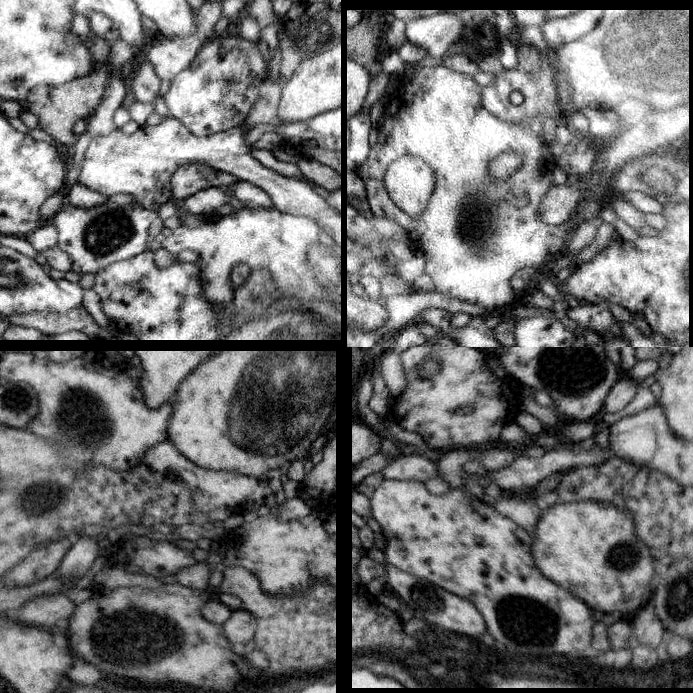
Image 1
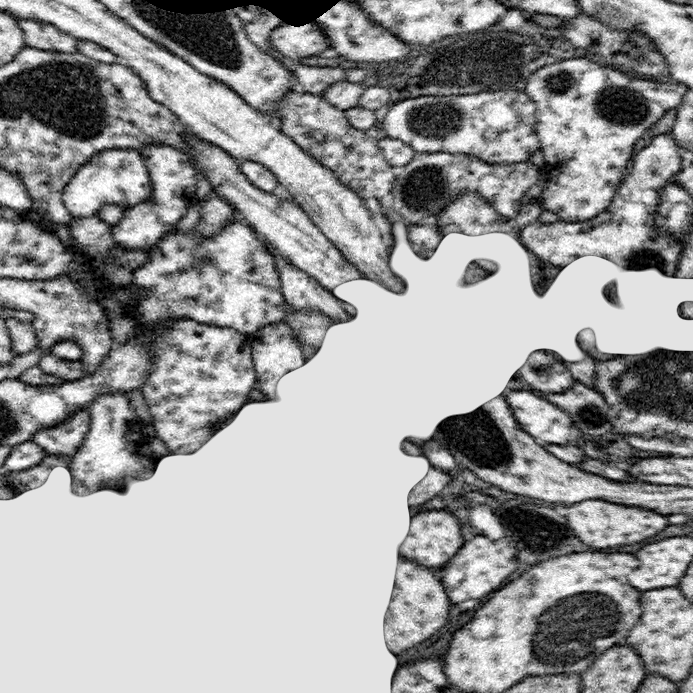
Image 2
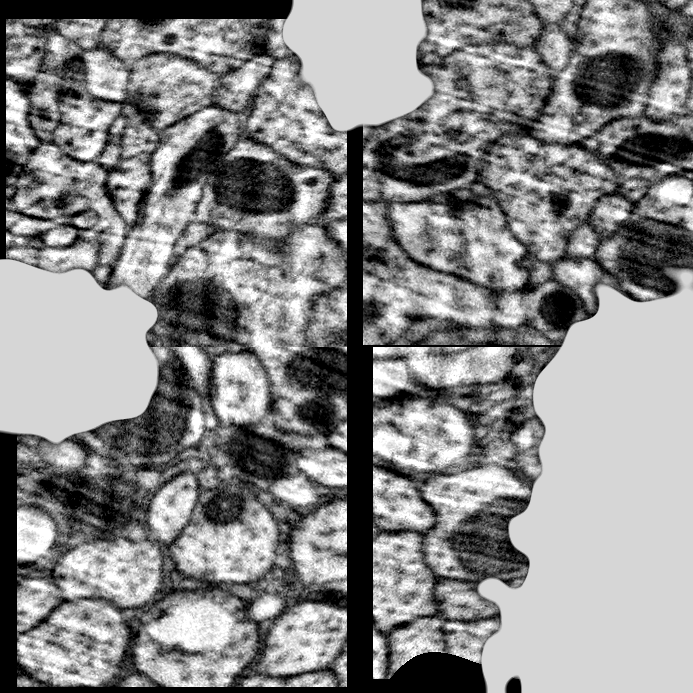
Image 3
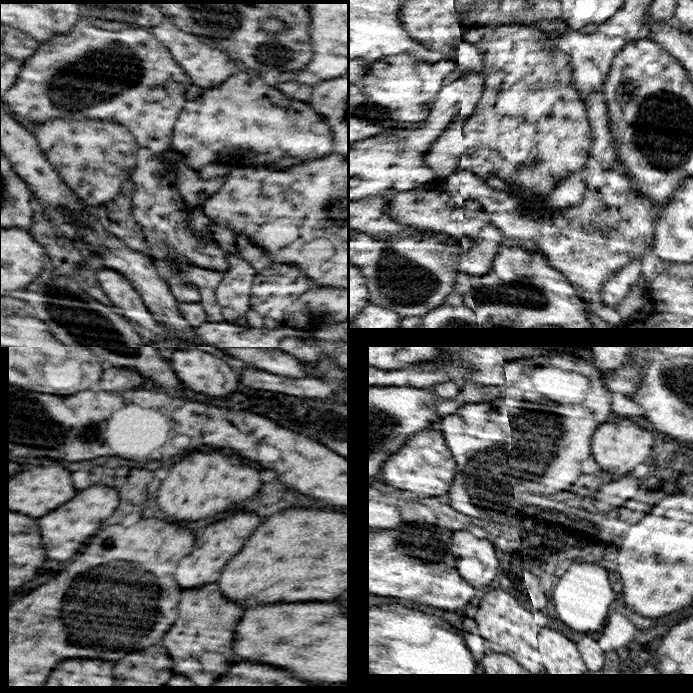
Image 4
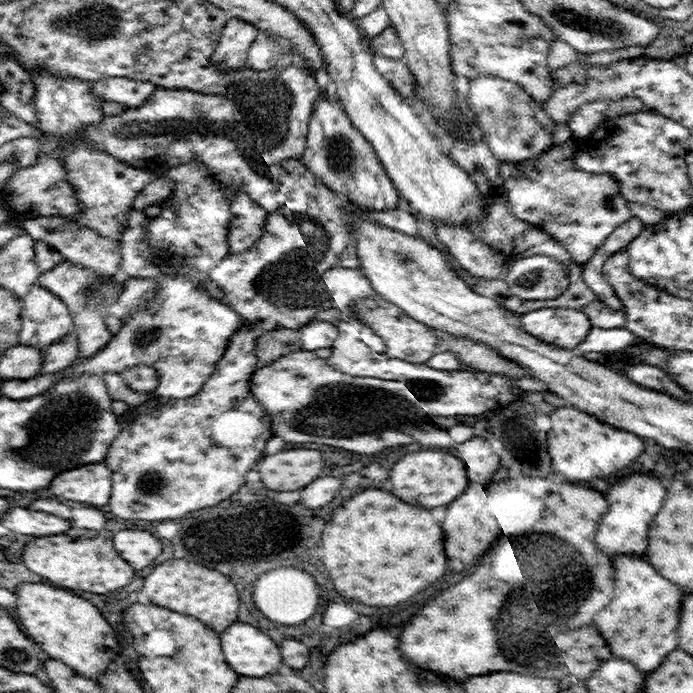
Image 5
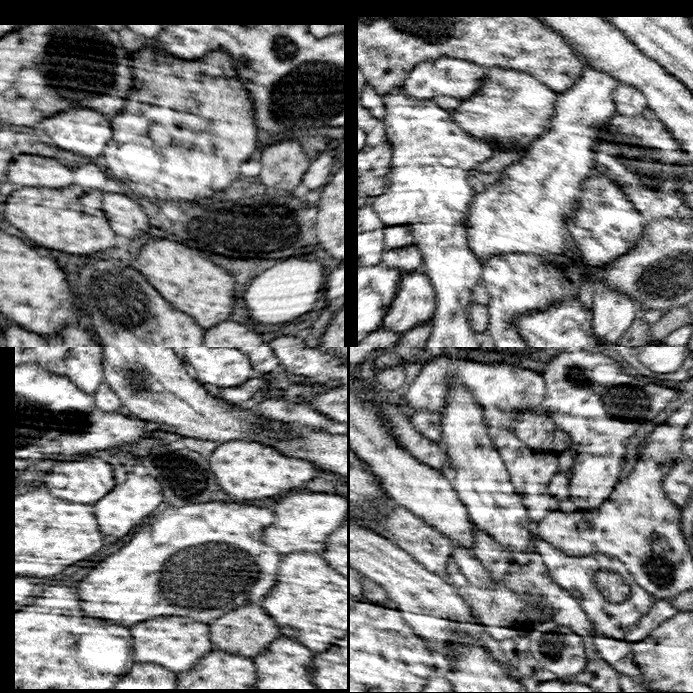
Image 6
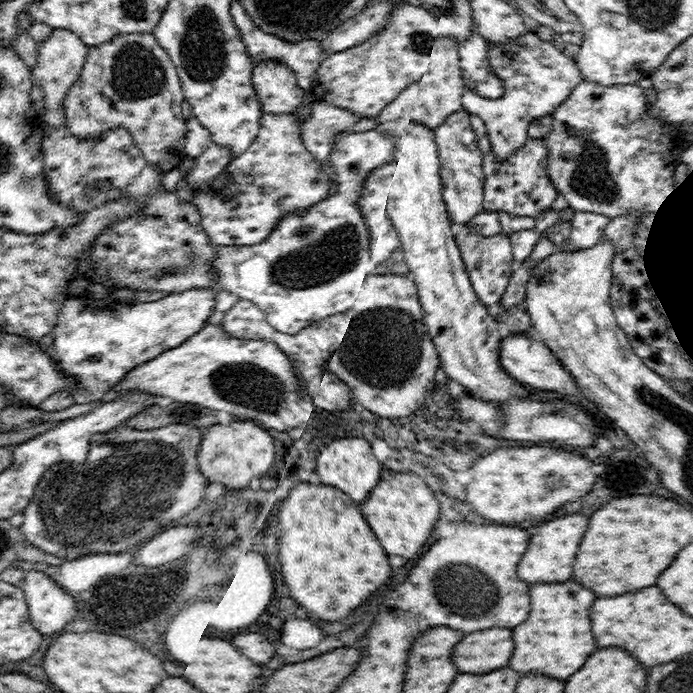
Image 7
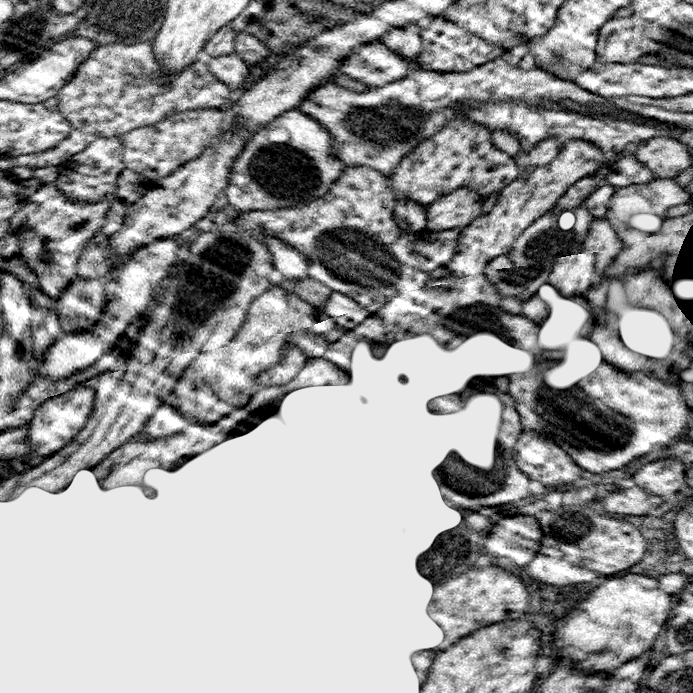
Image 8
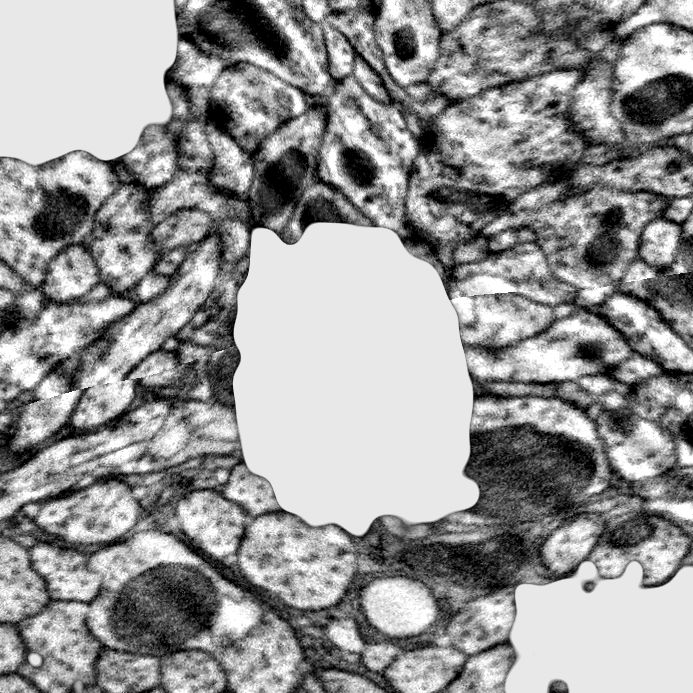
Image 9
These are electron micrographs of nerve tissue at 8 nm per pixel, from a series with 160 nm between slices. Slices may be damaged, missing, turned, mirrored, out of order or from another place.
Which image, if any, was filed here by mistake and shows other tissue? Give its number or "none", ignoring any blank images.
1

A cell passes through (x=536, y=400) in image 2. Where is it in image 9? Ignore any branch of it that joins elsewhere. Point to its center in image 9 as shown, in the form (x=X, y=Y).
(x=109, y=396)

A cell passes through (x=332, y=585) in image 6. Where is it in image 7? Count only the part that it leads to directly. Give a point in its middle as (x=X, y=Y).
(x=558, y=637)

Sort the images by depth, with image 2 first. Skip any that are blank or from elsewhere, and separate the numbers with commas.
2, 6, 5, 8, 4, 9, 3, 7

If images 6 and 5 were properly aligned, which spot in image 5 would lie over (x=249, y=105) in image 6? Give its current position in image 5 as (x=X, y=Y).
(x=255, y=425)

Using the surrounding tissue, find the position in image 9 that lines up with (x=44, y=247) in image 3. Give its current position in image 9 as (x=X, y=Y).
(x=134, y=300)

